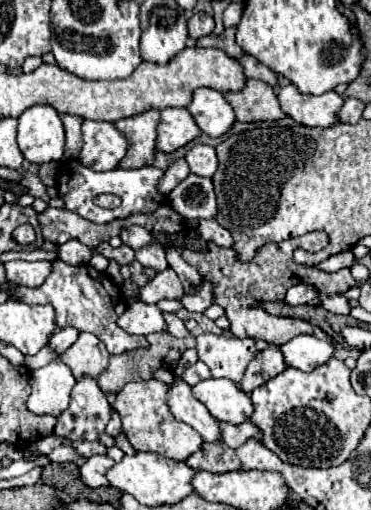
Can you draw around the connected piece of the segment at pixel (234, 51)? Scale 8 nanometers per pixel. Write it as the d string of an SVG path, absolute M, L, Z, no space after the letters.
M226 28L220 36L200 38L198 46L214 46L214 48L220 48L222 52L226 52L230 58L238 58L238 56L242 56L242 48L236 44L234 34L236 34L236 28Z

